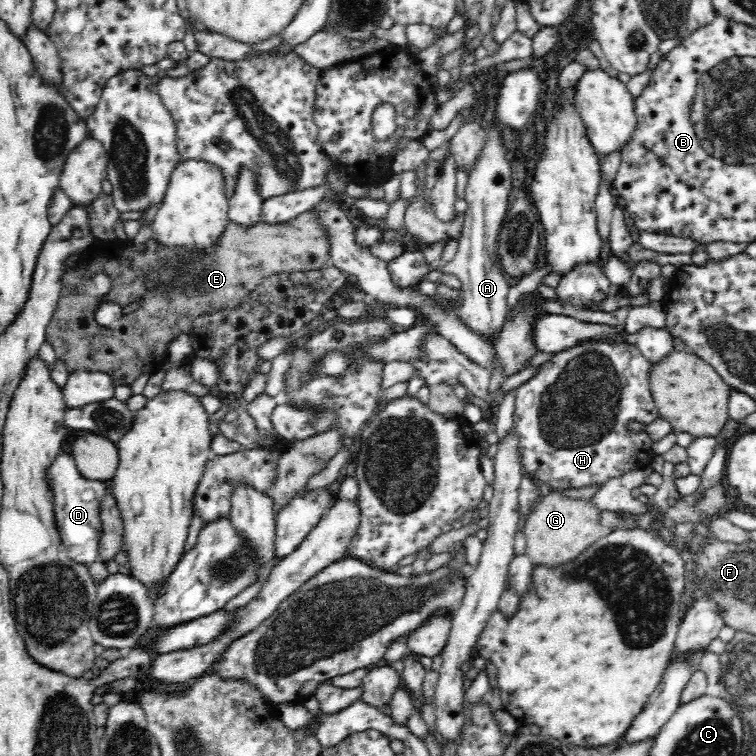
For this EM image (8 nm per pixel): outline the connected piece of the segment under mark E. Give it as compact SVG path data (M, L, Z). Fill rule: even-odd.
M304 212L289 222L268 224L259 221L250 227L238 225L234 221L226 224L220 239L214 247L208 250L198 248L170 247L162 245L154 239L144 243L143 249L136 247L133 240L130 246L118 252L117 241L104 242L104 250L100 250L101 240L90 244L80 252L78 266L73 276L64 275L61 278L62 286L56 310L52 320L46 328L45 341L54 344L54 350L65 363L67 372L74 370L94 370L108 373L113 385L130 385L140 374L154 374L162 370L168 358L170 341L179 334L190 334L194 328L194 321L198 317L209 315L210 312L231 311L245 302L245 298L268 276L276 276L288 272L306 272L322 269L330 263L330 247L325 233L318 223L317 216L311 212ZM98 270L104 270L112 279L113 287L105 300L116 302L122 307L122 317L112 326L100 326L94 320L94 310L100 306L101 301L95 300L88 292L87 283Z

